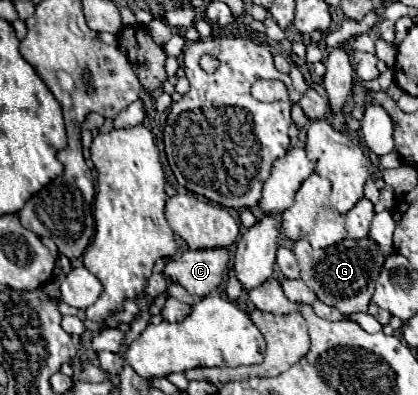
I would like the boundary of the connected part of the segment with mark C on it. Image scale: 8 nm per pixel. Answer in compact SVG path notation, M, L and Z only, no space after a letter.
M187 249L179 259L165 263L165 275L183 285L191 295L205 297L217 289L229 265L227 249Z

